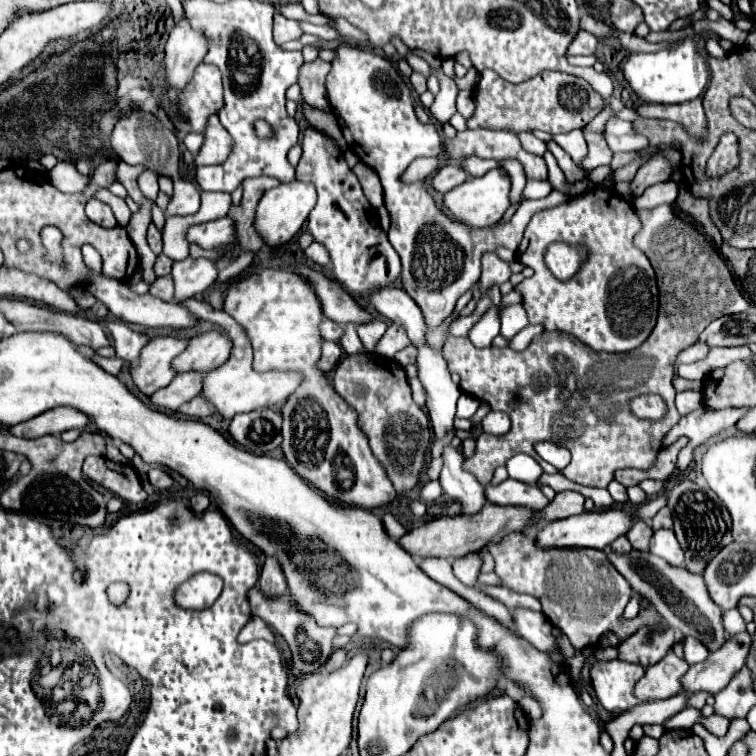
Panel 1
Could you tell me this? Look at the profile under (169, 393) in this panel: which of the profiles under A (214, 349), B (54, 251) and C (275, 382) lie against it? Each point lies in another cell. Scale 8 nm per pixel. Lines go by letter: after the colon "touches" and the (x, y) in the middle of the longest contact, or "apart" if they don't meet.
A: touches (191, 370)
B: apart
C: touches (202, 383)

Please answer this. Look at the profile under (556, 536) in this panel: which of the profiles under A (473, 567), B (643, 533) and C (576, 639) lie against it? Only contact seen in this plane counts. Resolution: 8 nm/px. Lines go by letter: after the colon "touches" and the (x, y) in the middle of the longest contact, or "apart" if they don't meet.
A: apart
B: touches (631, 528)
C: touches (566, 546)

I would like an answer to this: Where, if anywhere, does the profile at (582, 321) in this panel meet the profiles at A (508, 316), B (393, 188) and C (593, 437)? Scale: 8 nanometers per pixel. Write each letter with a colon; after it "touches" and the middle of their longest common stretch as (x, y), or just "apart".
A: touches (525, 311)
B: touches (531, 218)
C: touches (658, 302)

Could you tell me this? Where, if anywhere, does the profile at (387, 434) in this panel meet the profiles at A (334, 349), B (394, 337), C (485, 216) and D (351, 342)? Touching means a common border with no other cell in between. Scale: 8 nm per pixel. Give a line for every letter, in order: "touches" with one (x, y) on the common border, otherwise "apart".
A: touches (335, 365)
B: touches (382, 356)
C: apart
D: touches (355, 353)

